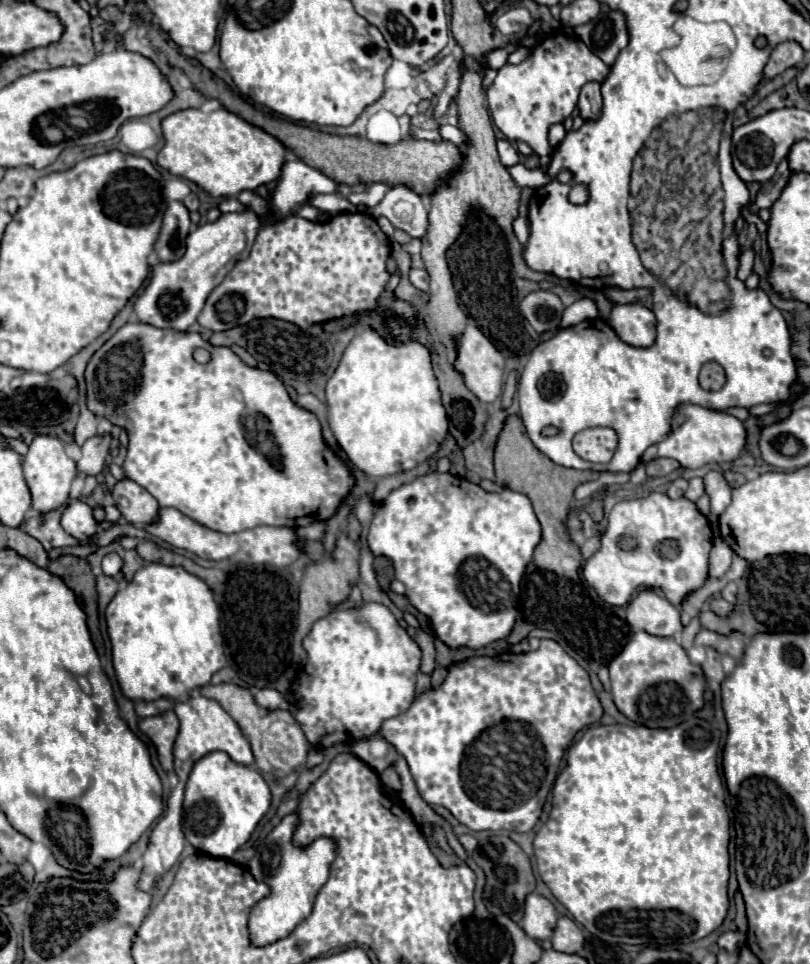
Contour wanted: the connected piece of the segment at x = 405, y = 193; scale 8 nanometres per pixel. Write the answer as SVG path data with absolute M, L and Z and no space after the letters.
M396 184L396 188L388 188L384 200L374 206L366 208L370 216L386 216L394 228L408 232L412 238L422 238L428 226L428 210L424 200L412 188L404 188L404 184Z

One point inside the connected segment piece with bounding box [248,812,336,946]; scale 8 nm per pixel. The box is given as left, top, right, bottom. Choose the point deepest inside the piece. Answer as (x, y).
(295, 873)

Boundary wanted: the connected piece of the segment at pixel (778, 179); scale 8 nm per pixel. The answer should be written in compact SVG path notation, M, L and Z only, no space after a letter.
M782 160L782 162L778 164L776 174L772 176L772 180L768 180L768 182L764 182L764 184L760 186L754 202L750 204L750 210L752 210L754 214L758 214L762 208L772 206L772 204L776 202L776 198L780 196L780 190L784 188L784 184L788 182L788 176L790 176L790 168L788 168L786 160Z

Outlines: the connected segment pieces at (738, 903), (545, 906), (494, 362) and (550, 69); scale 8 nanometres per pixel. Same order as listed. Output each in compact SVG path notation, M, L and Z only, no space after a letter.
M737 891L734 894L734 904L736 908L735 924L740 932L746 933L748 930L748 921L745 911L745 903L742 894Z
M532 892L526 896L526 906L524 906L524 918L520 926L524 932L534 938L534 940L546 940L552 936L552 930L556 926L558 914L556 908L552 906L550 900L546 900L542 894Z
M470 319L464 332L456 338L458 356L454 360L454 370L464 376L464 384L480 402L494 402L500 396L502 386L502 372L504 372L504 358L492 346L492 342L478 330L478 325Z
M558 34L554 38L548 38L544 40L540 46L536 46L530 56L520 62L517 66L511 64L505 64L499 69L492 86L488 88L488 110L490 110L490 116L492 120L496 122L496 126L500 128L500 132L512 140L512 142L526 142L534 154L538 156L548 156L552 152L552 146L548 142L548 130L552 124L558 124L558 122L564 122L576 108L578 104L578 94L580 94L580 88L590 82L590 80L596 80L596 82L602 82L606 76L608 76L610 68L580 40L580 38L568 38L564 34Z

